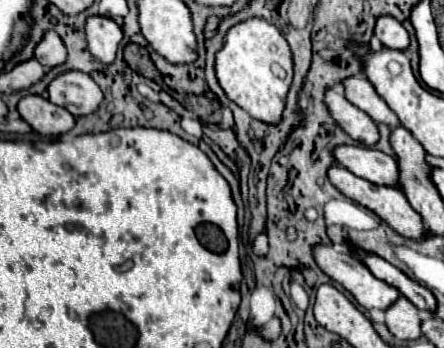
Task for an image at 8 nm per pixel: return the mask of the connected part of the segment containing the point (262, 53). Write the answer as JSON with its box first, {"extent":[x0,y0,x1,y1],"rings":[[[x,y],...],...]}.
{"extent":[215,19,293,125],"rings":[[[249,19],[229,29],[223,49],[215,61],[217,79],[231,101],[243,107],[253,119],[269,125],[281,121],[285,97],[293,81],[293,55],[287,39],[265,19]]]}

